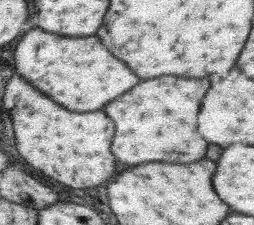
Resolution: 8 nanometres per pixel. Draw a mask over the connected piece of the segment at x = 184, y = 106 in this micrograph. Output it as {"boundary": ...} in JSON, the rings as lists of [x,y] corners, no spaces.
{"boundary":[[[163,76],[139,84],[131,94],[111,102],[107,112],[115,122],[119,122],[119,134],[115,138],[115,154],[127,164],[145,164],[145,162],[179,162],[193,164],[207,158],[209,142],[199,136],[199,114],[205,102],[205,96],[211,90],[211,80],[189,80]]]}

